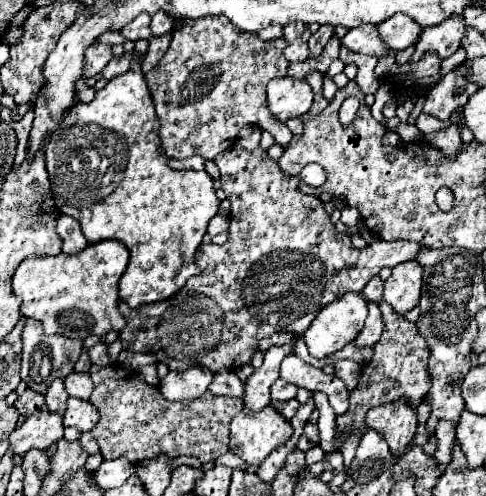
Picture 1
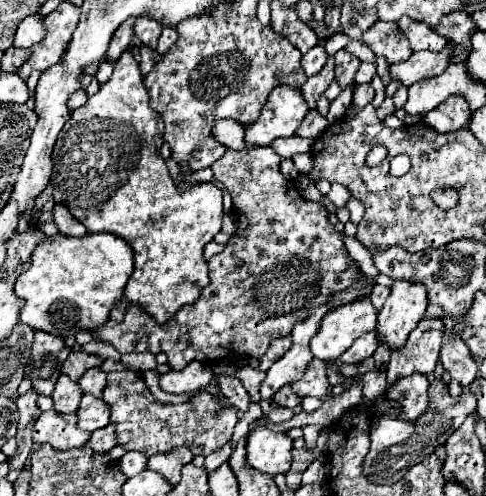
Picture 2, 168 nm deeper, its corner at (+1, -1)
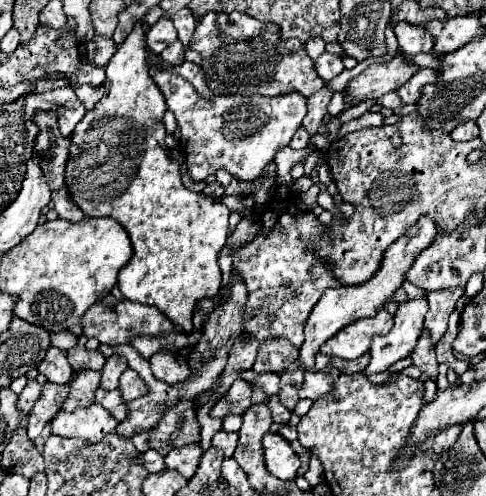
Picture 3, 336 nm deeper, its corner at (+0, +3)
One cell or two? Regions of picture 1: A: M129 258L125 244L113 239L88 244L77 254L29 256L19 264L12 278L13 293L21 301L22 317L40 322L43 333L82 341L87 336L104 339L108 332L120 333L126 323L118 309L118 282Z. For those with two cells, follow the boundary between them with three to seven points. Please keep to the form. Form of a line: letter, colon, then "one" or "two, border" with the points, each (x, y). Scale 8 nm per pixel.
A: one

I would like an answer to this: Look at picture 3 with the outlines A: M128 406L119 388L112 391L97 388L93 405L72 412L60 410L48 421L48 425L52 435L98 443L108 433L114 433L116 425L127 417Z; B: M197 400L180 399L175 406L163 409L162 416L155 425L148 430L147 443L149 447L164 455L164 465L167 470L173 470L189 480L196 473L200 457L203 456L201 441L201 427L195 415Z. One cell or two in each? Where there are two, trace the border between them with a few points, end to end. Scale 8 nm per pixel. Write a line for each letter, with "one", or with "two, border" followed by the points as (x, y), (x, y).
A: two, border (94, 404), (100, 404), (119, 422)
B: two, border (198, 444), (192, 443), (175, 446), (164, 456)

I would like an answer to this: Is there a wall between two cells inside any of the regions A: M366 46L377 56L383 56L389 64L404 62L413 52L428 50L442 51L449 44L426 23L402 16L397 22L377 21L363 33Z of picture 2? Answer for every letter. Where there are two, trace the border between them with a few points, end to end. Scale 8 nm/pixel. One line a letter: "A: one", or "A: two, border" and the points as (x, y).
A: two, border (397, 22), (396, 24), (406, 37), (413, 51)

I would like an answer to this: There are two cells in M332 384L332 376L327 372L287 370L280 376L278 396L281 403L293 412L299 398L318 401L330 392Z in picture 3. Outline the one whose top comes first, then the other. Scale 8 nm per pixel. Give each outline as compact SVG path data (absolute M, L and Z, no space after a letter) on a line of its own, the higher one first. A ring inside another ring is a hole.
M300 370L285 371L280 376L278 396L281 403L293 412L299 401L298 392L304 381L304 372Z
M312 370L304 372L304 381L300 385L298 396L301 399L311 399L313 402L326 396L332 388L333 380L331 374Z

